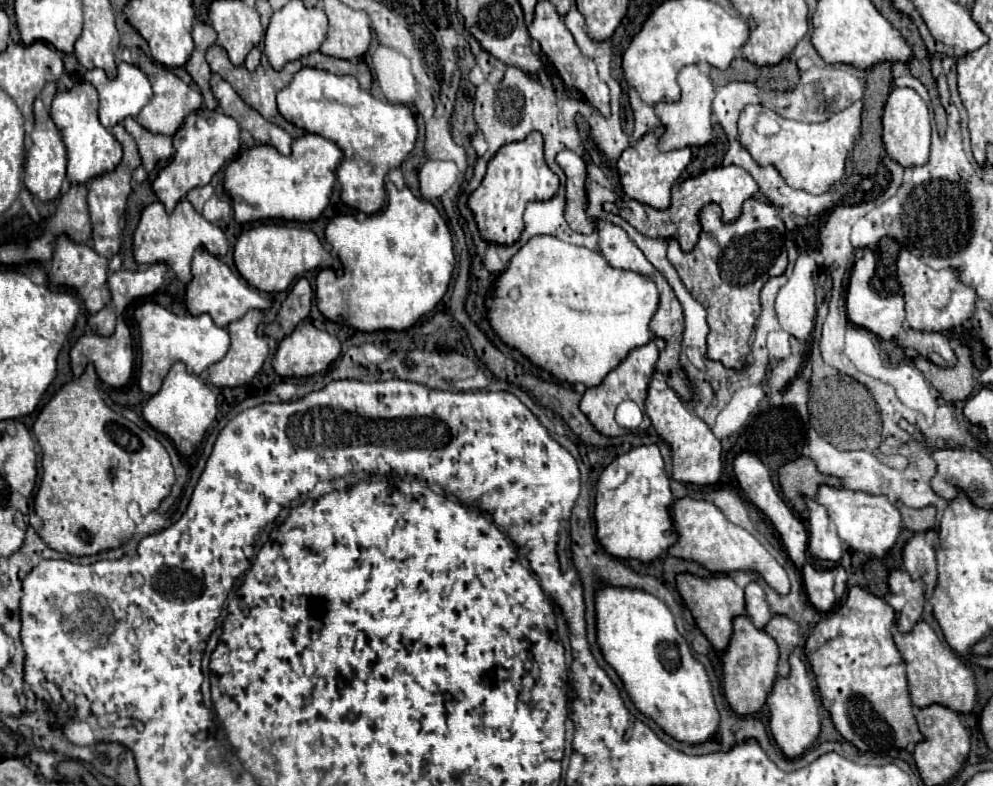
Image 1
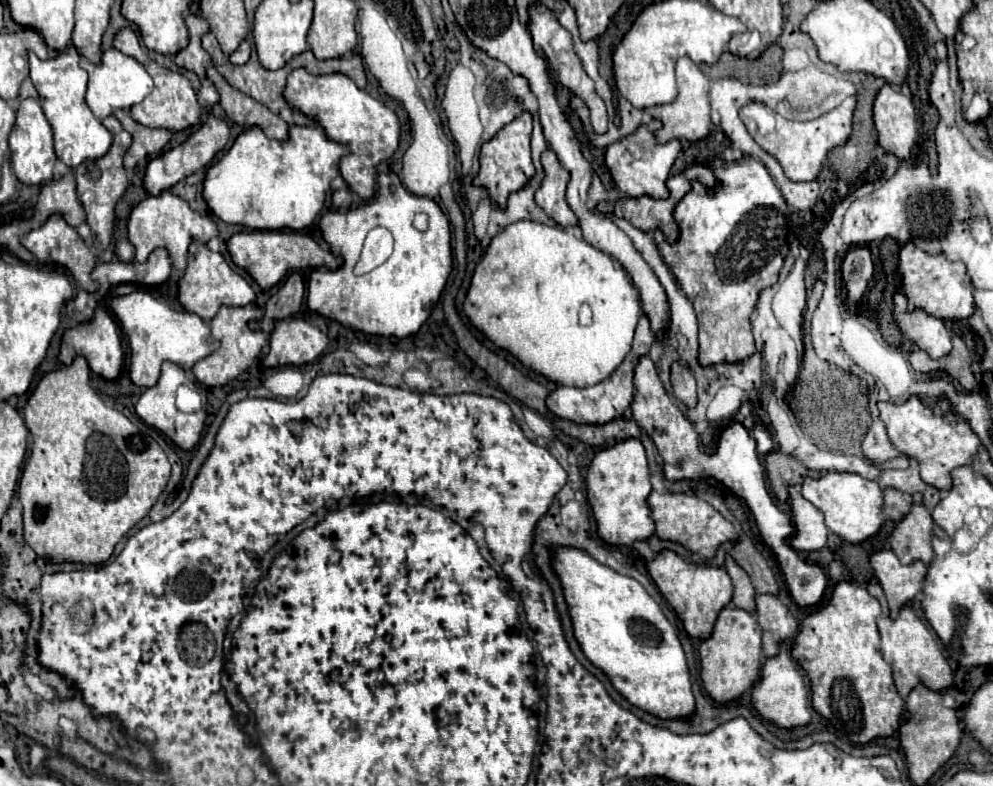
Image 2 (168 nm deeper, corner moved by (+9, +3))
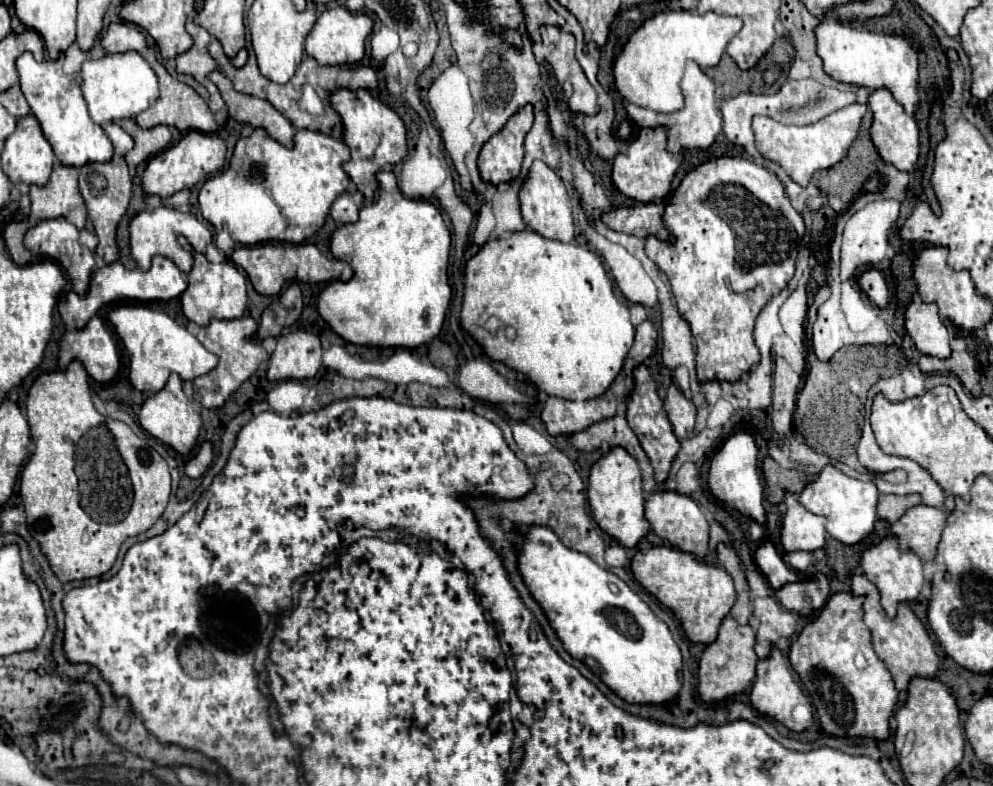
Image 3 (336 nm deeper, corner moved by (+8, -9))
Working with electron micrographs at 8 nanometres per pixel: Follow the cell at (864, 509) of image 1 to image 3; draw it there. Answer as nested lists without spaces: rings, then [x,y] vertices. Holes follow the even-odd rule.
[[[827,465],[819,473],[817,481],[809,483],[803,489],[803,493],[799,495],[801,505],[805,505],[811,513],[827,519],[827,523],[825,523],[827,533],[833,539],[841,541],[843,545],[855,545],[873,533],[875,521],[877,521],[877,513],[875,513],[877,499],[879,499],[879,491],[871,481],[851,479],[851,477],[843,475],[841,471],[837,471],[833,465]]]

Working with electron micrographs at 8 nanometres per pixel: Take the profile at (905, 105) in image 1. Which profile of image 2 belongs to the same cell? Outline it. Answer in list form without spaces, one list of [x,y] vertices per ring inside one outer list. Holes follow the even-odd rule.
[[[884,85],[874,101],[874,125],[878,131],[878,143],[894,153],[898,159],[910,159],[912,147],[918,141],[918,129],[914,119],[914,105],[910,97]]]

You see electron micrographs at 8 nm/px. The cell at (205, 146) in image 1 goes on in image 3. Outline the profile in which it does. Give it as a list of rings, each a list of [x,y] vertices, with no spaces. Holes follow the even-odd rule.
[[[191,131],[177,145],[169,147],[167,151],[155,155],[149,161],[149,165],[143,173],[143,189],[147,195],[159,195],[161,199],[171,197],[173,193],[181,191],[181,189],[191,189],[203,177],[209,177],[213,173],[223,171],[225,153],[227,153],[225,143],[217,135],[205,135],[199,131]]]

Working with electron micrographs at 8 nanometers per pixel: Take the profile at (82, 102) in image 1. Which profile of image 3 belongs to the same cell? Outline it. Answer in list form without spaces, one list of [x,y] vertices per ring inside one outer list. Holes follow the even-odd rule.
[[[23,53],[17,59],[21,91],[27,99],[33,115],[41,123],[43,135],[51,143],[55,157],[63,165],[83,167],[87,163],[107,163],[107,161],[111,161],[113,147],[111,147],[111,141],[107,139],[105,131],[97,123],[93,123],[87,113],[87,103],[81,93],[81,77],[77,73],[67,75],[61,65],[63,65],[61,59],[37,63],[31,53]]]

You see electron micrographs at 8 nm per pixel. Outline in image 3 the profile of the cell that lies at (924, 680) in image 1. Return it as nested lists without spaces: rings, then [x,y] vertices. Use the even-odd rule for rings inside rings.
[[[853,575],[851,577],[851,589],[853,593],[859,591],[861,595],[865,595],[865,603],[863,603],[863,609],[865,609],[865,623],[867,627],[871,629],[871,635],[873,635],[873,647],[875,647],[875,653],[879,659],[885,661],[889,673],[893,675],[893,681],[895,681],[895,687],[899,691],[899,703],[905,703],[907,699],[907,687],[911,683],[913,677],[927,677],[927,679],[933,679],[937,677],[937,673],[941,671],[941,661],[935,653],[935,645],[929,637],[929,633],[925,631],[923,623],[915,617],[915,613],[909,609],[909,605],[899,605],[899,611],[895,615],[895,619],[889,619],[879,603],[879,591],[873,587],[873,583],[865,577],[865,575]]]

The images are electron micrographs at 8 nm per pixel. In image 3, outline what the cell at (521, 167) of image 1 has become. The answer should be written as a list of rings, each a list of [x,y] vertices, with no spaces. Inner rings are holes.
[[[525,105],[507,125],[493,135],[481,149],[479,171],[481,179],[491,185],[509,183],[519,177],[523,163],[523,141],[533,125],[533,107]]]

